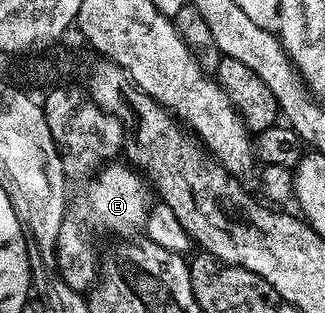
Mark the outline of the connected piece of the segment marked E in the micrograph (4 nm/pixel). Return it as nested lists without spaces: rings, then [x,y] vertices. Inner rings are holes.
[[[108,162],[98,169],[90,178],[82,181],[83,189],[79,193],[74,193],[73,199],[68,203],[67,213],[61,226],[61,234],[57,234],[57,266],[61,278],[73,290],[86,293],[88,289],[96,283],[99,274],[99,261],[101,259],[100,249],[95,249],[95,228],[100,228],[105,232],[116,232],[116,237],[127,238],[132,235],[134,228],[142,229],[147,222],[147,211],[151,209],[153,203],[153,192],[148,181],[130,163]]]

